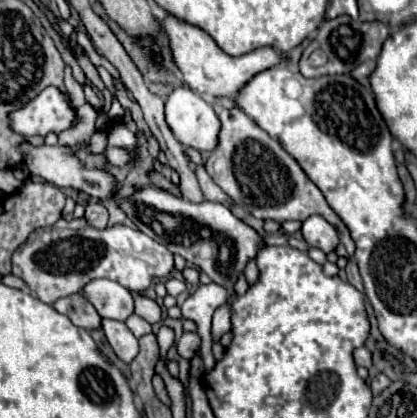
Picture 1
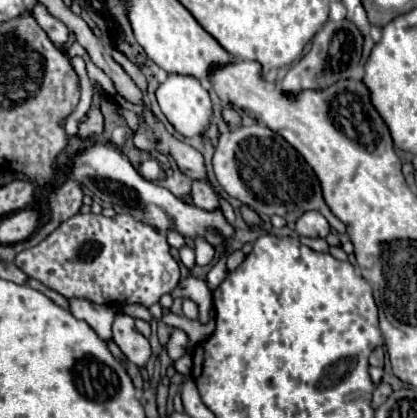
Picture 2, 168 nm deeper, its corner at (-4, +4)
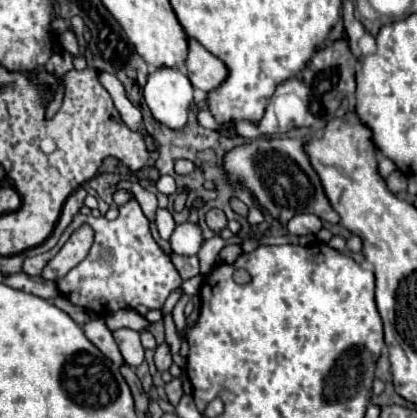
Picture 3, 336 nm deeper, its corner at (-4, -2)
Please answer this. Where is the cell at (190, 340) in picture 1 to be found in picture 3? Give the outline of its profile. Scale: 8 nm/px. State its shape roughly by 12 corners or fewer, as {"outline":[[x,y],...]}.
{"outline":[[168,343],[156,349],[154,361],[158,371],[168,371],[172,353]]}

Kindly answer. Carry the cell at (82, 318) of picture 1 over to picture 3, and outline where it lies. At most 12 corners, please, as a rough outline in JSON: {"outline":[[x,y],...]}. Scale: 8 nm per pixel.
{"outline":[[102,317],[82,325],[86,337],[114,363],[124,359]]}

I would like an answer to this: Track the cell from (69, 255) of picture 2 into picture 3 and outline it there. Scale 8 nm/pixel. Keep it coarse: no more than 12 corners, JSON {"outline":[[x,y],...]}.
{"outline":[[136,199],[114,221],[76,215],[58,245],[28,257],[40,275],[82,225],[94,245],[60,281],[102,317],[162,309],[182,285]]}

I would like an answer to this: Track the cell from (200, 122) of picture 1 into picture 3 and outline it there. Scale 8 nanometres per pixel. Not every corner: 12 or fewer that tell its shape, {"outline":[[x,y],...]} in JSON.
{"outline":[[184,69],[150,73],[144,99],[156,121],[182,131],[194,109]]}

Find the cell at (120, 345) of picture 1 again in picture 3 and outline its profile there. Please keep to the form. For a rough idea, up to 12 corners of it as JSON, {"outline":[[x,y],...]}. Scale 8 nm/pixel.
{"outline":[[116,329],[114,341],[130,367],[144,363],[140,333]]}

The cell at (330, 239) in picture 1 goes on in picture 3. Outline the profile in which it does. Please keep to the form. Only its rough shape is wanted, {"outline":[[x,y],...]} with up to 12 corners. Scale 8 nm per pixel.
{"outline":[[296,215],[288,221],[292,235],[316,235],[322,221],[316,215]]}

